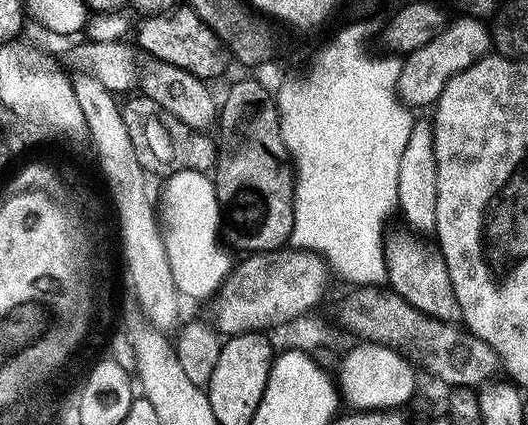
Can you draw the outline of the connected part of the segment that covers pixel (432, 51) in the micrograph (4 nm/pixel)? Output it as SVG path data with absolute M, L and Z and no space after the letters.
M458 17L451 18L440 34L432 37L426 45L420 45L415 51L402 59L402 68L398 78L398 97L411 109L429 108L437 103L444 85L456 73L468 69L476 60L491 54L489 26L481 19Z

